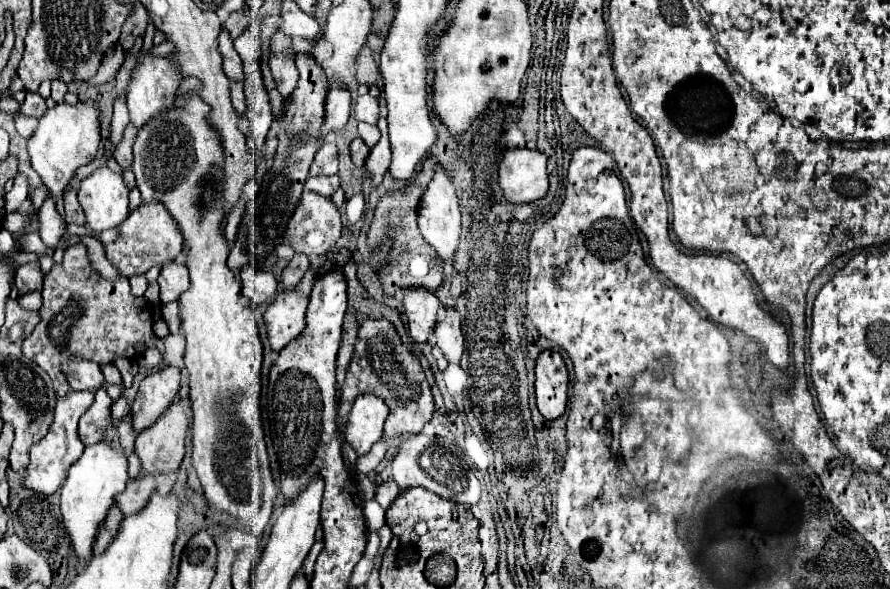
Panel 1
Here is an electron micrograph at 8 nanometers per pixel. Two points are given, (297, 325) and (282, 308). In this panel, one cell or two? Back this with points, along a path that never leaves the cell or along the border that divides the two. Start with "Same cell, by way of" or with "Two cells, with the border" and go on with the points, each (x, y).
Same cell, by way of (291, 317)

